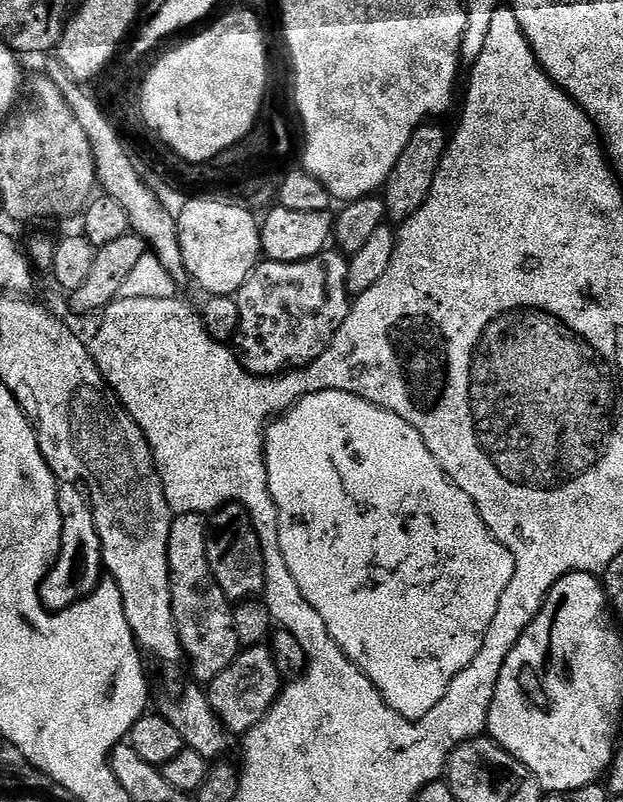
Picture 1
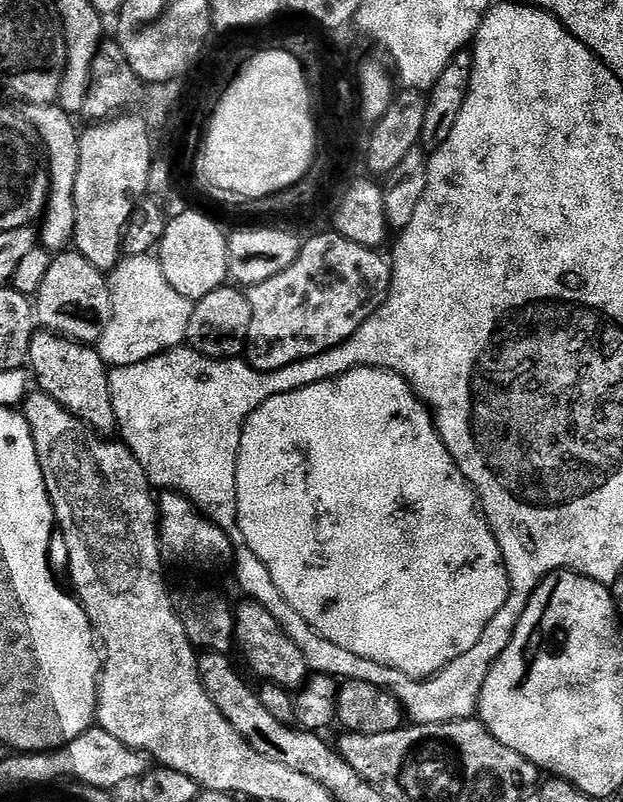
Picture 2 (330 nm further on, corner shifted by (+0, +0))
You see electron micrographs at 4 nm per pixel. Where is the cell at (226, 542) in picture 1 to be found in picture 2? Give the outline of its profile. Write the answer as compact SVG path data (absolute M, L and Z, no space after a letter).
M244 598L240 605L235 605L234 619L236 621L235 647L240 648L246 663L252 667L252 672L265 684L277 684L280 688L299 690L308 683L310 669L302 650L290 642L290 638L282 630L282 626L268 610L258 602Z

